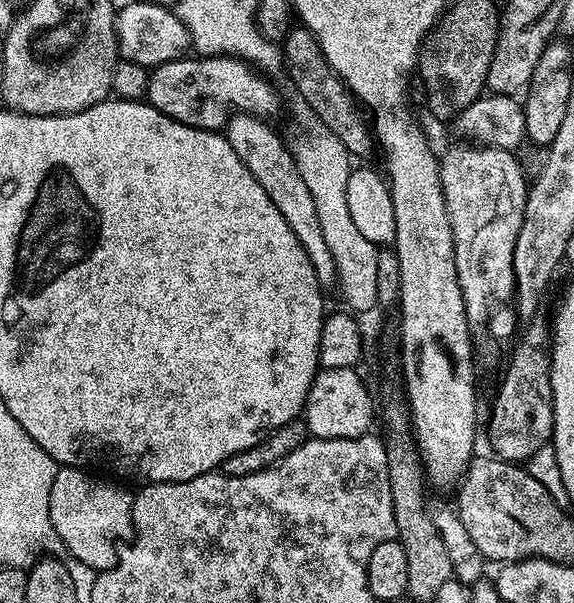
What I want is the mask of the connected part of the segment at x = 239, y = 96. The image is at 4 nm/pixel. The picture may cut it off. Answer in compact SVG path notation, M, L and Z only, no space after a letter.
M235 56L188 59L171 60L149 71L146 100L162 114L191 128L205 128L211 132L223 129L233 114L255 116L265 122L279 114L280 96L275 86L249 61Z

